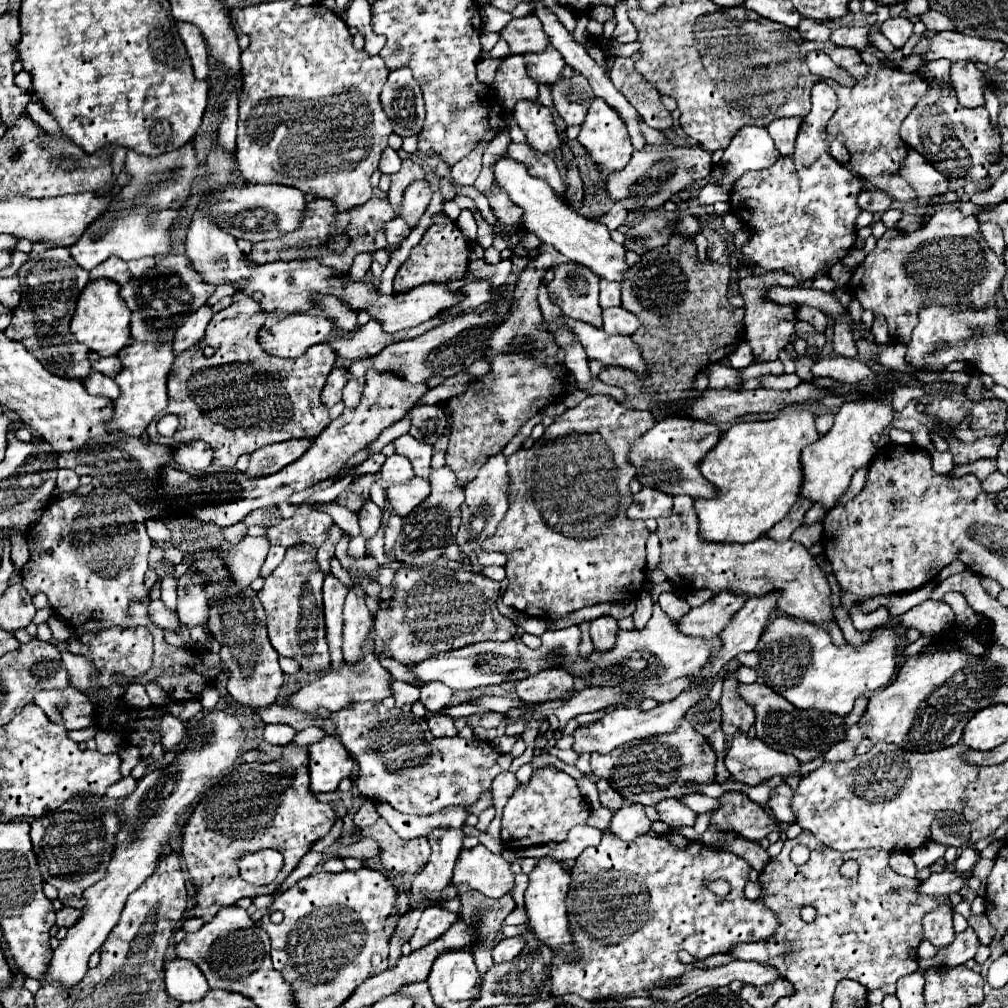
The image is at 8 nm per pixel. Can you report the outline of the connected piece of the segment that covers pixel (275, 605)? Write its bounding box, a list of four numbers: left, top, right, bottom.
[258,545,330,673]

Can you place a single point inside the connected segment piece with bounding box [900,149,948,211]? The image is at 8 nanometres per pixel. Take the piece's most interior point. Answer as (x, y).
(927, 182)

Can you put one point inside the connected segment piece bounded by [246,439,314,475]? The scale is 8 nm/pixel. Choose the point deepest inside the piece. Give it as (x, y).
(267, 460)

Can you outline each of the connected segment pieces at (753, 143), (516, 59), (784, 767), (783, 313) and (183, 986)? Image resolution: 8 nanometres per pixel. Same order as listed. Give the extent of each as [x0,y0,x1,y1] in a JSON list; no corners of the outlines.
[[708,127,780,191],[492,55,538,113],[724,733,800,785],[740,265,800,361],[164,959,208,1003]]

